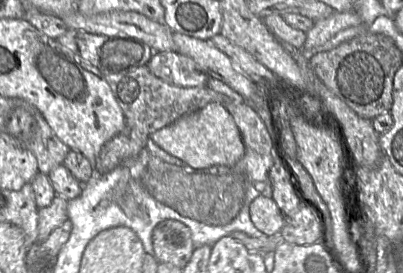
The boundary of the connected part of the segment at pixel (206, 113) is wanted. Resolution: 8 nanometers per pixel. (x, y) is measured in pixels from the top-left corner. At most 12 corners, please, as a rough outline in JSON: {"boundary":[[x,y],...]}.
{"boundary":[[216,102],[150,134],[195,169],[234,165],[246,150]]}

